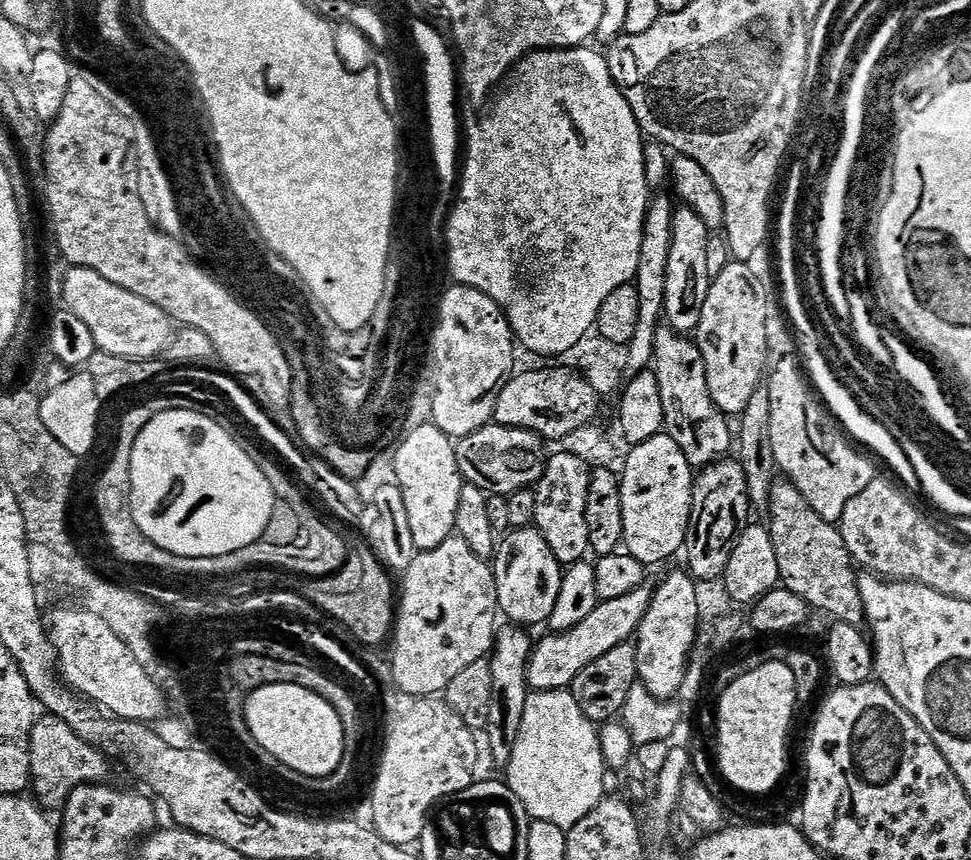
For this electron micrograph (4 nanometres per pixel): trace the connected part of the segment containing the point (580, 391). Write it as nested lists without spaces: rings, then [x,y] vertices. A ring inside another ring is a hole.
[[[561,366],[522,372],[513,375],[498,394],[495,423],[534,431],[548,442],[560,442],[580,427],[591,425],[596,420],[594,418],[602,397],[594,390],[586,375]]]

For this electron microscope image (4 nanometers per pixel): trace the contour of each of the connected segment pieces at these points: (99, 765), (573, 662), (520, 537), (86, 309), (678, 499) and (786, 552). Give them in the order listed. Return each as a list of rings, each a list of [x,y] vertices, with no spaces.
[[[49,714],[37,715],[30,730],[30,788],[41,809],[63,809],[68,795],[83,784],[103,784],[112,768],[101,749],[78,738],[66,722]]]
[[[641,586],[630,590],[630,594],[622,594],[622,598],[601,600],[596,609],[565,632],[552,632],[541,640],[535,641],[532,657],[528,660],[528,687],[537,692],[556,694],[559,688],[571,689],[574,678],[586,669],[590,663],[601,658],[602,654],[619,644],[627,644],[640,629],[642,618],[652,601],[653,589]]]
[[[534,526],[518,528],[509,531],[497,545],[496,555],[492,559],[493,572],[495,574],[497,609],[509,619],[509,623],[516,626],[530,628],[532,624],[547,623],[550,614],[554,610],[554,603],[561,590],[561,578],[563,565],[560,565],[550,550],[549,543],[542,538],[542,534]]]
[[[78,266],[67,270],[62,282],[63,307],[92,330],[99,351],[114,354],[115,357],[148,360],[159,357],[166,350],[174,336],[174,322],[164,310],[107,282],[97,271]]]
[[[661,432],[646,442],[633,445],[620,474],[623,547],[645,566],[670,559],[683,549],[693,500],[695,471],[668,433]]]
[[[787,478],[774,480],[766,514],[769,516],[766,527],[774,542],[783,587],[789,588],[812,608],[826,610],[833,621],[863,625],[864,607],[858,590],[858,568],[842,542],[839,527],[814,511],[810,502],[802,498],[800,491]]]

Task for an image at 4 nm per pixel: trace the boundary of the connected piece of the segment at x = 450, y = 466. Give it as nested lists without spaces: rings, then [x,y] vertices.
[[[431,422],[420,424],[409,431],[395,445],[396,457],[392,460],[392,468],[396,471],[394,484],[400,489],[400,503],[402,505],[403,522],[410,524],[413,546],[416,550],[425,552],[434,550],[434,546],[442,546],[446,538],[456,532],[456,515],[458,514],[458,498],[465,486],[465,479],[456,461],[456,447],[453,437],[447,436],[441,428]]]

